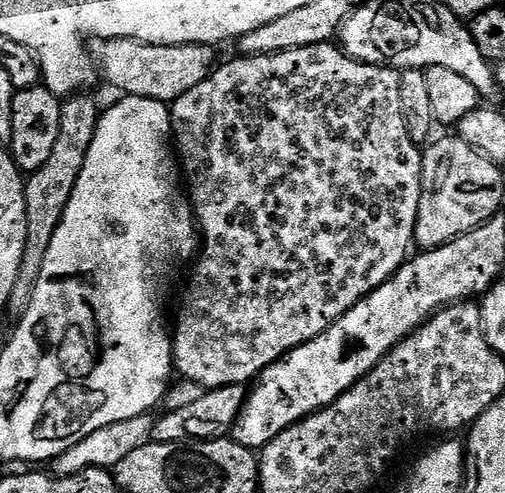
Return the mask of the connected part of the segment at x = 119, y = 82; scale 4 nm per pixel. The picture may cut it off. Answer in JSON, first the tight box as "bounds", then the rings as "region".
{"bounds":[90,40,217,105],"region":[[[92,40],[90,44],[90,55],[99,75],[103,79],[105,76],[120,94],[161,100],[166,105],[212,75],[217,63],[212,52],[215,51],[206,44],[162,46],[143,44],[141,40]]]}

